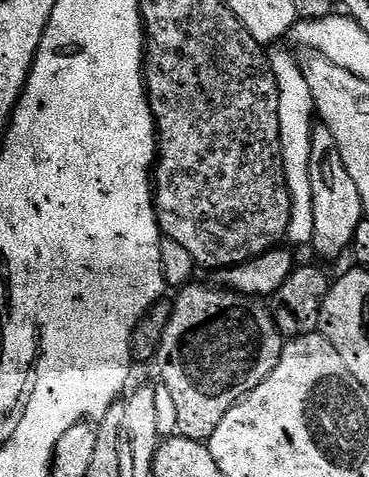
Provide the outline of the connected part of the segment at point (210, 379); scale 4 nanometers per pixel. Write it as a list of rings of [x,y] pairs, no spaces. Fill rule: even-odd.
[[[189,283],[175,294],[173,314],[170,315],[170,321],[166,323],[165,333],[161,337],[160,345],[156,348],[154,365],[156,369],[157,367],[160,368],[160,377],[158,377],[159,384],[164,385],[167,391],[170,391],[171,398],[175,402],[175,410],[178,411],[176,433],[186,439],[207,442],[208,438],[214,435],[214,427],[218,427],[218,423],[222,423],[226,411],[230,411],[230,407],[237,405],[247,393],[254,391],[254,387],[258,387],[258,383],[262,383],[262,379],[266,379],[266,375],[270,375],[270,371],[274,371],[274,367],[278,367],[286,341],[285,338],[280,336],[278,327],[274,323],[271,308],[263,300],[248,297],[245,293],[234,293],[227,287],[211,289],[208,285],[196,284]]]

